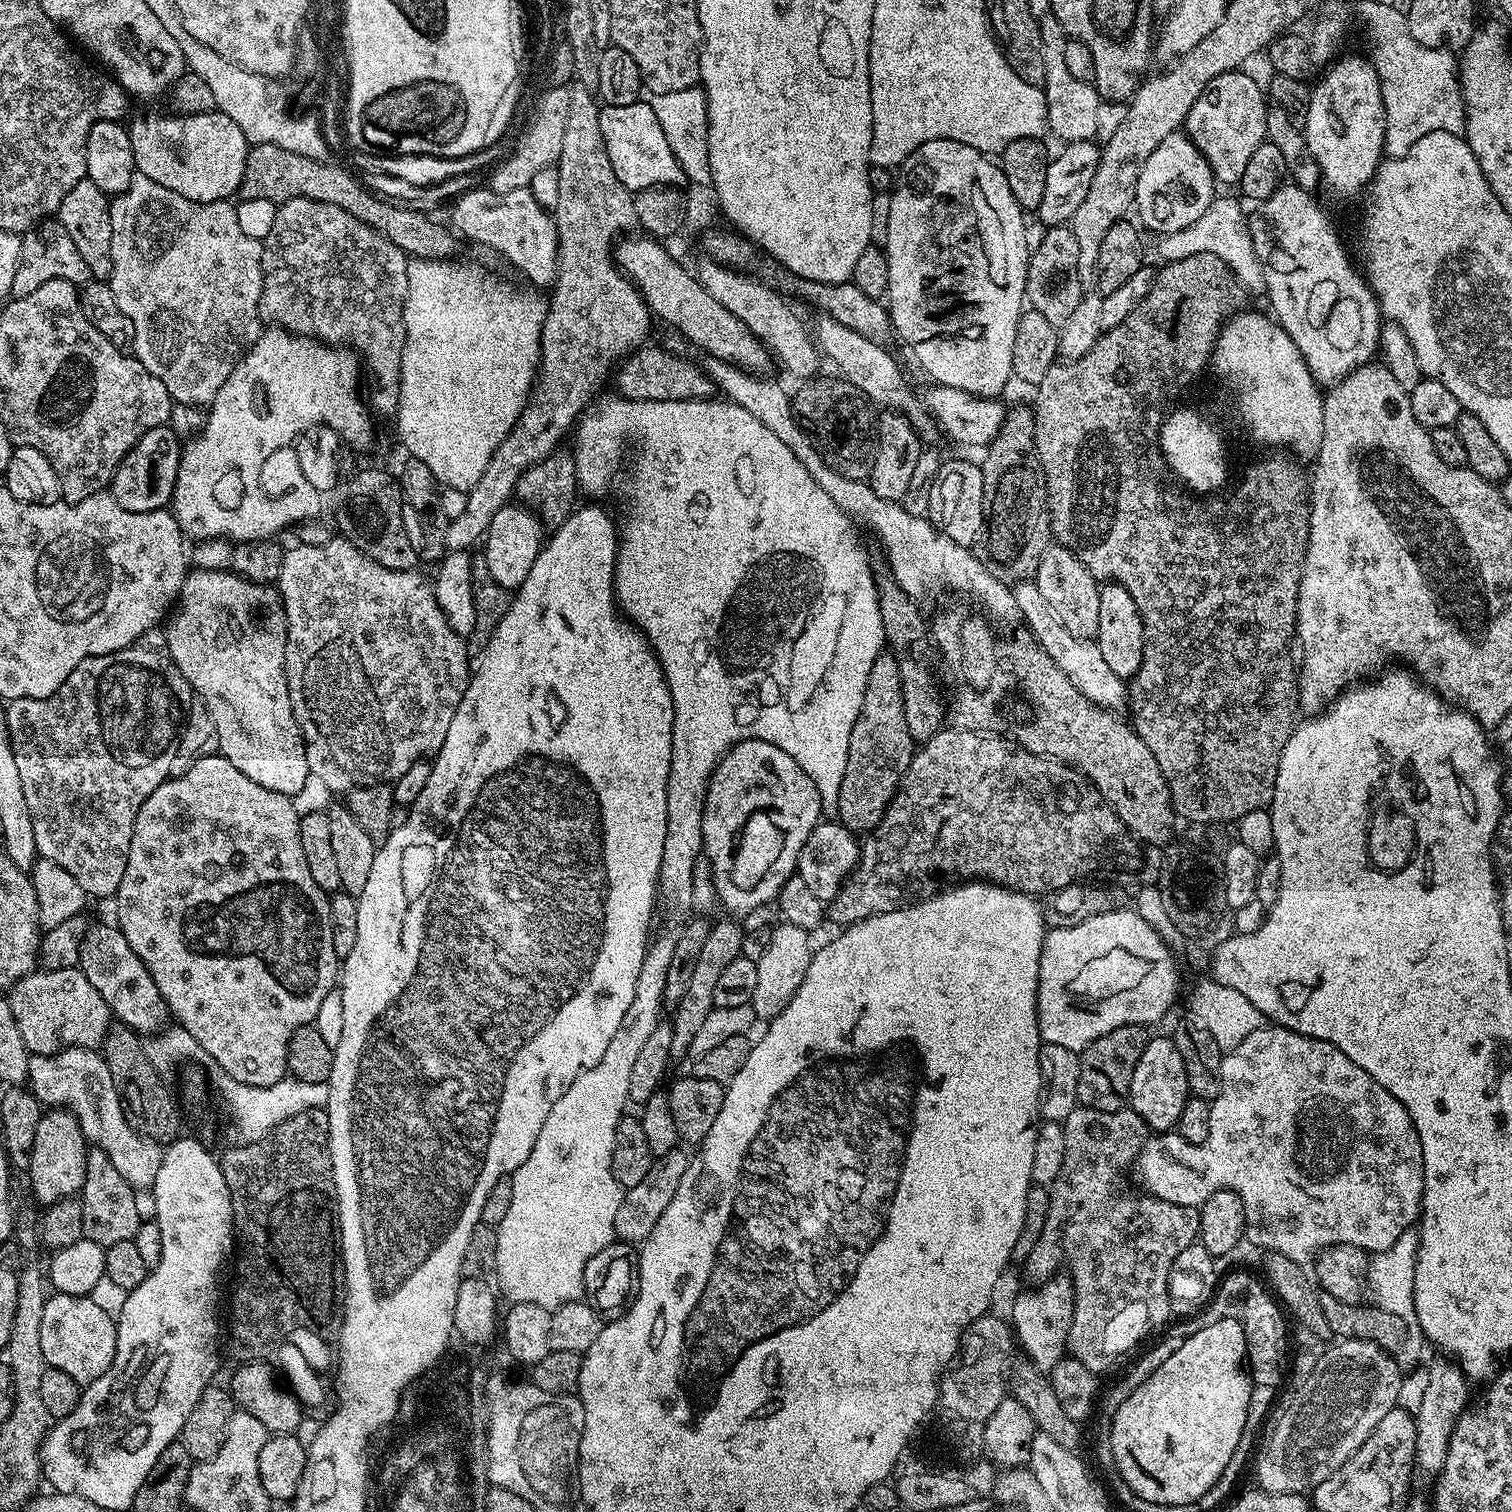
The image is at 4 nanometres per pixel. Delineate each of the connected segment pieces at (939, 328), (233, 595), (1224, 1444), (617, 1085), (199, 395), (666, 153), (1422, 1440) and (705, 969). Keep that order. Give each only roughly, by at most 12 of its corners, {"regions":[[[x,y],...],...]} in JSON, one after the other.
{"regions":[[[953,140],[890,192],[886,307],[942,388],[1013,379],[1030,240]],[[189,571],[170,654],[246,778],[310,781],[279,591]],[[1219,1320],[1112,1420],[1140,1499],[1186,1506],[1246,1426],[1246,1334]],[[676,936],[554,1102],[495,1225],[505,1301],[555,1310],[616,1236],[608,1176]],[[110,200],[137,360],[211,405],[262,331],[262,244],[228,200]],[[604,104],[614,178],[635,194],[680,186],[682,166],[648,104]],[[1459,1364],[1427,1365],[1429,1382],[1416,1417],[1414,1464],[1444,1467],[1468,1386]],[[713,923],[682,1002],[671,1013],[673,1061],[689,1055],[714,1008],[722,970],[745,929]]]}

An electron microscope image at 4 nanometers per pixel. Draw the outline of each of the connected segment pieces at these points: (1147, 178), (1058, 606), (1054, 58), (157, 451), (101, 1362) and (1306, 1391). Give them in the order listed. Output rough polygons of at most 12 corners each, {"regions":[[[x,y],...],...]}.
{"regions":[[[1183,131],[1138,174],[1134,212],[1155,234],[1186,230],[1217,195]],[[1048,547],[1034,583],[1062,627],[1098,630],[1100,584],[1069,548]],[[1039,19],[1049,131],[1092,140],[1102,101],[1066,65],[1061,23]],[[146,430],[112,475],[122,510],[172,503],[182,437]],[[91,1295],[42,1306],[49,1368],[93,1384],[114,1362],[116,1320]],[[1340,1340],[1254,1449],[1273,1496],[1326,1482],[1397,1407],[1402,1371]]]}

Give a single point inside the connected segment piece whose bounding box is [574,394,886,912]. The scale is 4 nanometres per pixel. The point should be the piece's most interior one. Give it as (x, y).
(748, 581)

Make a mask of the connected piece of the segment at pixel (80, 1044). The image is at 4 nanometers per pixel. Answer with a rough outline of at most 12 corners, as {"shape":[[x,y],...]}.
{"shape":[[79,967],[6,999],[29,1053],[99,1049],[114,1019]]}

